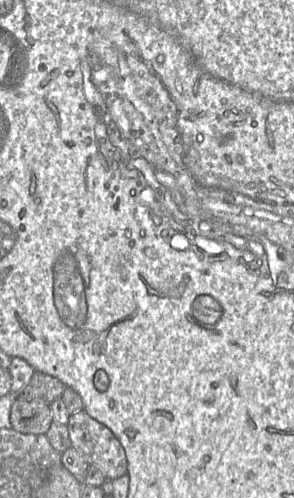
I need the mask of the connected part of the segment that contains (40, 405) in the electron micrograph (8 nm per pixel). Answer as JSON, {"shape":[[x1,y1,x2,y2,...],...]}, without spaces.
{"shape":[[16,396,10,410,11,428,24,434,46,434,53,422,50,405,42,399,26,400]]}

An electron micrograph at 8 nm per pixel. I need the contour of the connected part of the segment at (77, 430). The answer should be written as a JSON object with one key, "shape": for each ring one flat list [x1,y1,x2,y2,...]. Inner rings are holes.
{"shape":[[82,409,70,414,67,427,71,446,84,455,89,465,96,466,106,478,111,480,128,474,125,449,107,426,92,418]]}

